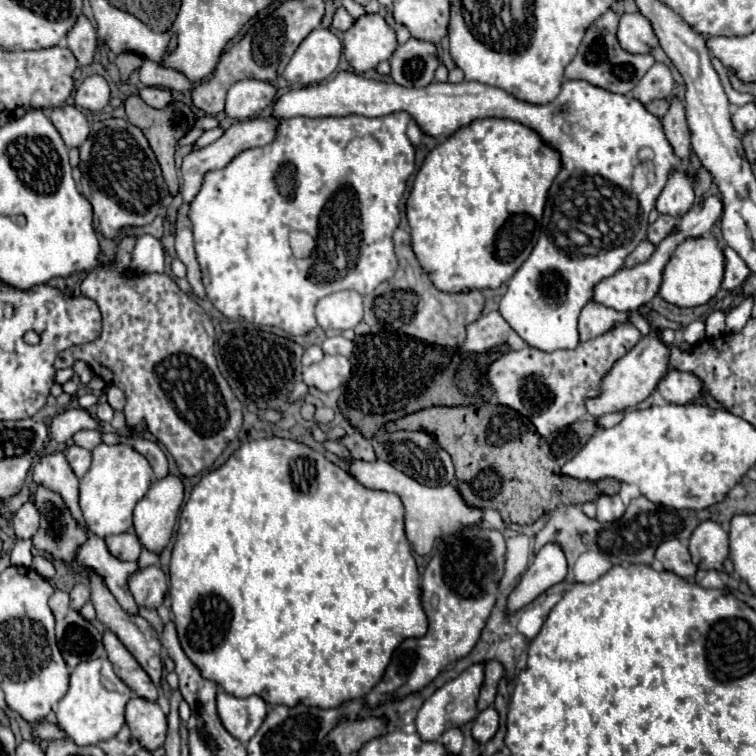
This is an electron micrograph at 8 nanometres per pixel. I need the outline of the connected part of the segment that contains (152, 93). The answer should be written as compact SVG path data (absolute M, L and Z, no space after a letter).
M142 88L138 94L140 94L140 98L146 98L146 102L154 108L164 108L172 102L170 92L160 90L160 88Z

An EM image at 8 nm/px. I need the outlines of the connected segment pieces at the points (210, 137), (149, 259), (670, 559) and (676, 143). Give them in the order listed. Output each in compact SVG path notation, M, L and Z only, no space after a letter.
M214 128L214 130L206 130L200 138L198 138L198 142L196 142L196 148L202 148L202 146L206 146L206 144L210 144L210 142L214 142L216 138L220 138L224 134L224 130L222 128Z
M154 236L138 238L138 242L132 250L128 270L136 272L136 274L164 272L164 248L162 248L160 240Z
M666 540L656 550L656 560L662 562L664 570L674 572L682 578L692 578L696 574L696 564L690 558L688 546L680 540Z
M676 96L670 100L670 108L662 118L662 126L676 156L680 156L682 160L688 160L690 158L690 132L688 132L688 124L684 116L684 104Z

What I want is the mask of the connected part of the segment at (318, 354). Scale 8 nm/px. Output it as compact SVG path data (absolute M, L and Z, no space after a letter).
M310 346L310 348L306 348L306 352L302 356L302 364L308 366L308 364L314 364L314 362L320 362L322 358L324 358L322 348L320 346Z

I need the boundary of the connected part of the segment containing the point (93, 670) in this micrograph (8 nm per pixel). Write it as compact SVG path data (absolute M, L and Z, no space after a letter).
M88 660L84 664L78 664L72 670L68 692L58 702L56 708L58 726L68 734L68 738L76 746L90 746L102 740L110 740L124 726L124 708L126 702L132 698L132 690L114 674L110 674L110 682L116 684L116 690L106 688L100 680L100 670L102 670L102 660Z

